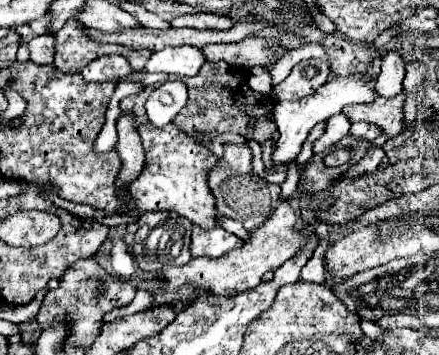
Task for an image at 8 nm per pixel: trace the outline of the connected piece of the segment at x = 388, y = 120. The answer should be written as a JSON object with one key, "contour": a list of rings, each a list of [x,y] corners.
{"contour":[[[402,90],[394,98],[376,98],[372,104],[350,104],[342,112],[350,118],[350,122],[372,122],[382,128],[388,138],[392,138],[404,130],[406,94],[408,92]]]}

